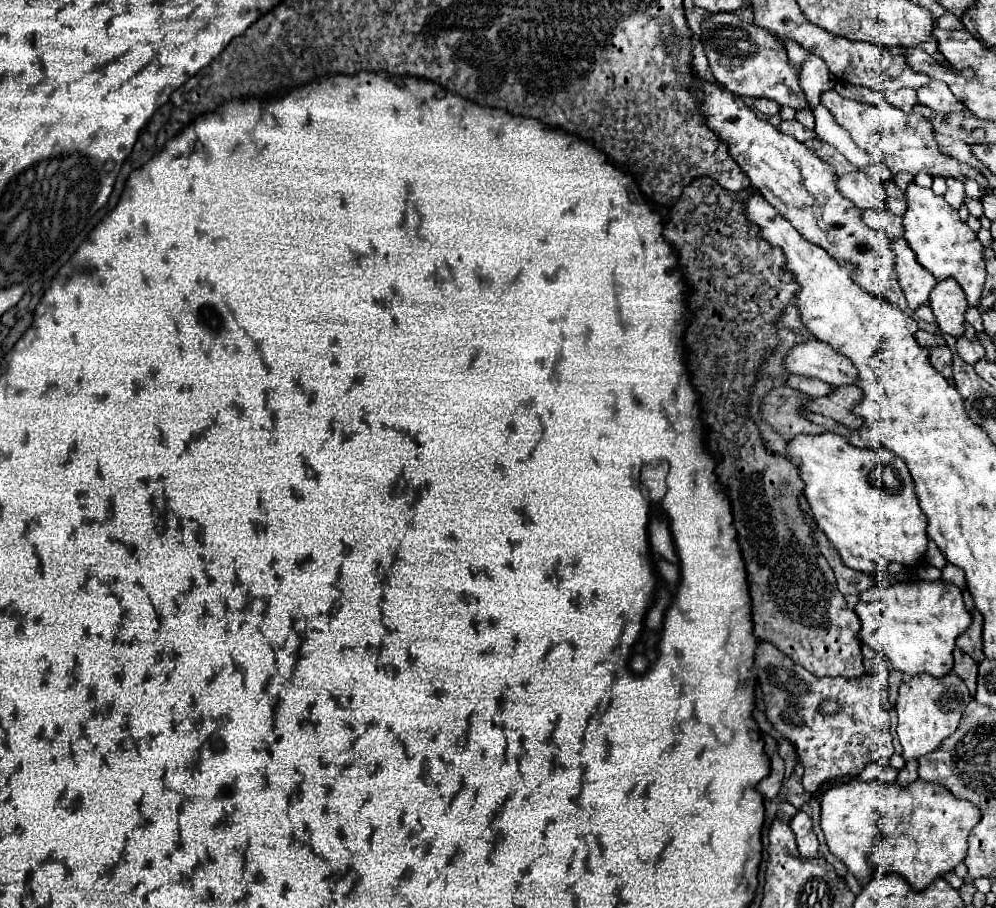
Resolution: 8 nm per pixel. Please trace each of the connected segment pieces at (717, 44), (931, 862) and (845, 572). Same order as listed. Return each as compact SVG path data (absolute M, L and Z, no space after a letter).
M717 12L709 14L701 22L701 44L713 76L729 92L749 98L769 98L795 110L807 108L805 94L797 80L797 70L789 64L785 46L767 30L739 20L733 12Z
M853 778L851 782L829 788L821 798L821 828L827 846L831 854L837 856L857 878L859 886L867 886L881 874L895 872L901 874L913 890L925 890L937 876L953 870L965 858L967 836L977 822L979 810L971 802L959 800L947 788L923 780L915 780L909 786L899 786L897 782L861 782L859 778Z
M815 528L813 530L813 538L819 546L819 552L825 556L825 560L829 562L829 566L833 568L835 572L835 578L837 578L837 586L843 594L859 594L867 588L873 586L873 578L869 574L863 574L863 572L853 572L851 568L845 568L839 554L833 550L831 542L827 542L827 536Z

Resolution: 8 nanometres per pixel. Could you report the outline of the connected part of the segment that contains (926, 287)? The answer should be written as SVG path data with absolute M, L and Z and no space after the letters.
M893 238L891 250L895 254L895 272L901 290L905 292L907 306L911 310L919 308L921 304L927 304L929 292L935 286L935 278L927 274L927 270L921 270L919 262L915 262L915 254L911 254L911 248L907 246L905 238Z

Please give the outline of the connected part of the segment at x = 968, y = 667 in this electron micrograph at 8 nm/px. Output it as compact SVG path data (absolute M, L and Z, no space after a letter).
M959 648L953 650L953 658L955 658L955 664L953 664L951 672L957 674L959 678L963 678L965 686L973 694L975 692L975 682L977 682L977 662L969 654L963 654L963 650L959 650Z

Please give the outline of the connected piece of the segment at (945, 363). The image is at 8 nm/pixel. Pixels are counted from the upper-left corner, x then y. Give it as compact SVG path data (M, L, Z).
M935 346L935 348L931 348L931 364L947 380L951 380L951 352L949 352L949 346Z

